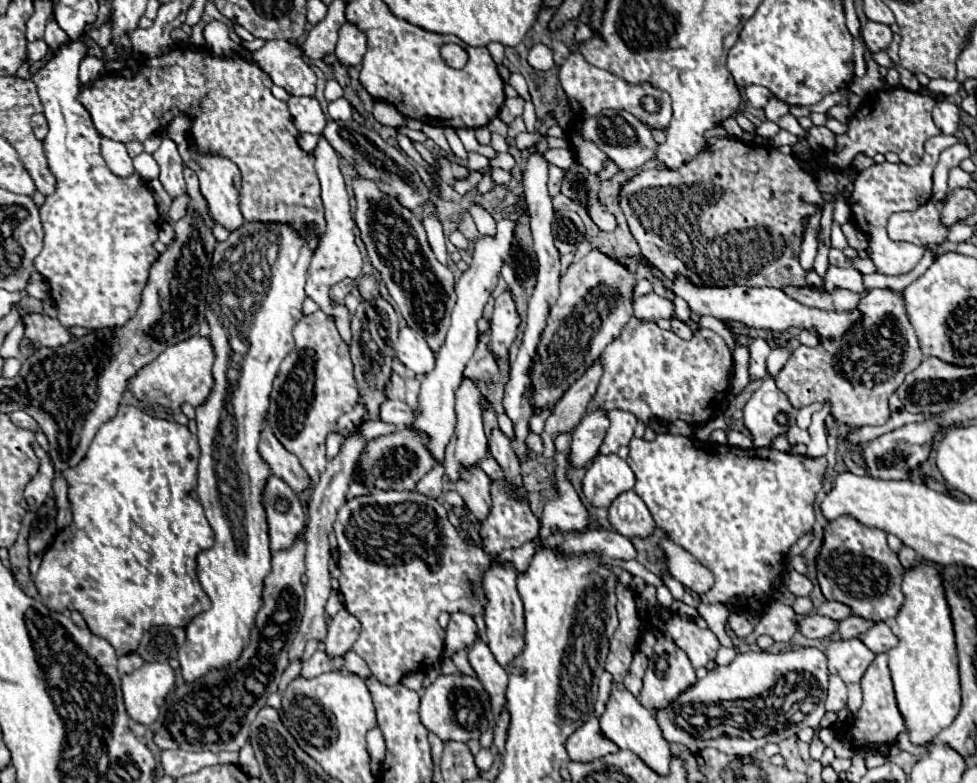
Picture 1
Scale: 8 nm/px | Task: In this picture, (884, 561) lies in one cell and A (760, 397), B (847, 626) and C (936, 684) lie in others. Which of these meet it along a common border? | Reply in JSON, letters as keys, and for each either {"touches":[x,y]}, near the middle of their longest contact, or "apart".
{"A":"apart","B":{"touches":[865,618]},"C":{"touches":[902,594]}}

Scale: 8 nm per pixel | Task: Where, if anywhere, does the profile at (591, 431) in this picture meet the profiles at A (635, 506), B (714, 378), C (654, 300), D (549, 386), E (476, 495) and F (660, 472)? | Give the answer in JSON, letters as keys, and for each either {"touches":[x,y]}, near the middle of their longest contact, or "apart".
{"A":"apart","B":{"touches":[600,408]},"C":"apart","D":"apart","E":"apart","F":"apart"}

